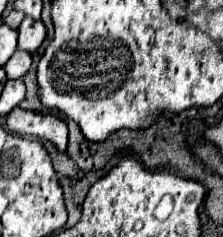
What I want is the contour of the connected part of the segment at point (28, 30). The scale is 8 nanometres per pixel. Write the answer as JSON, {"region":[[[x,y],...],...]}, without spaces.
{"region":[[[26,16],[22,20],[22,24],[18,26],[18,48],[26,50],[30,54],[40,48],[44,38],[46,38],[46,28],[44,28],[42,20],[32,20],[30,16]]]}

